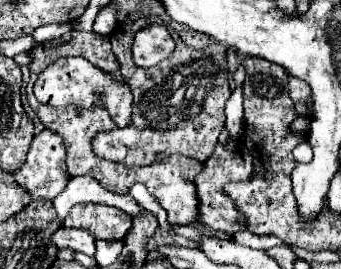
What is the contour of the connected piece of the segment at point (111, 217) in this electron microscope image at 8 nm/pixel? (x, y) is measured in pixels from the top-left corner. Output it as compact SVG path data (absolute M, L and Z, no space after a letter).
M76 204L64 220L64 228L82 228L102 240L122 240L130 224L126 212L104 204Z

